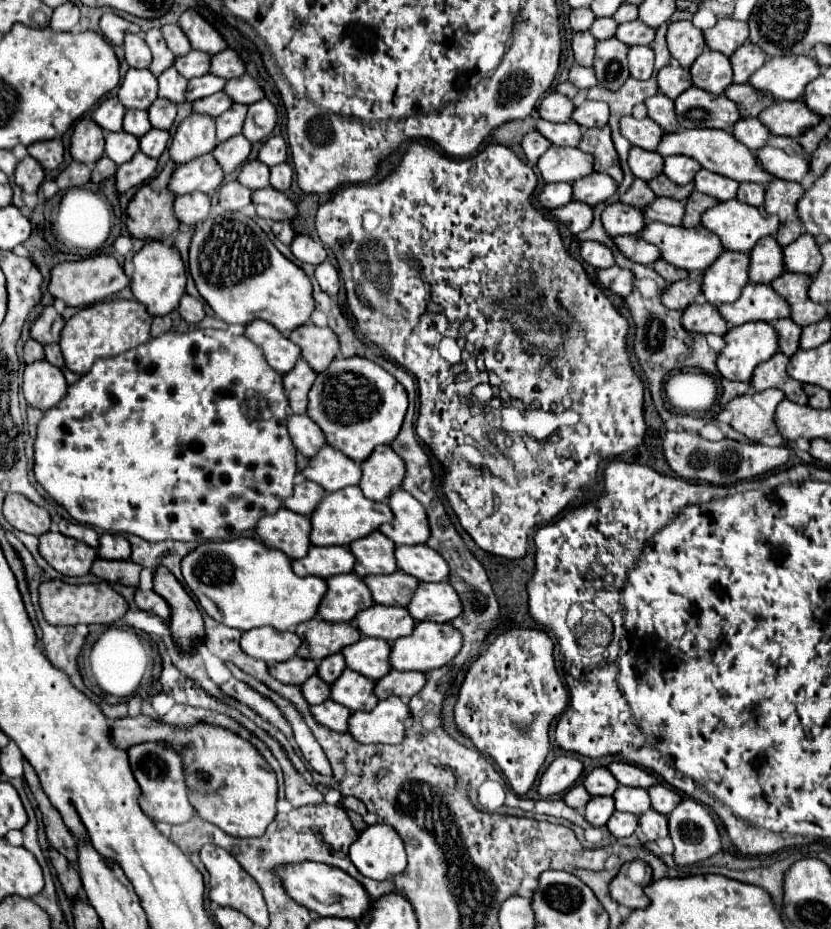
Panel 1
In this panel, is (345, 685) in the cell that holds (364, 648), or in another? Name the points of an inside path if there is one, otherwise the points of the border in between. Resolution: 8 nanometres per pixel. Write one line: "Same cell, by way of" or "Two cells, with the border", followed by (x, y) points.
Two cells, with the border (346, 668), (352, 669), (357, 673), (363, 674), (365, 677), (372, 679), (374, 682)

